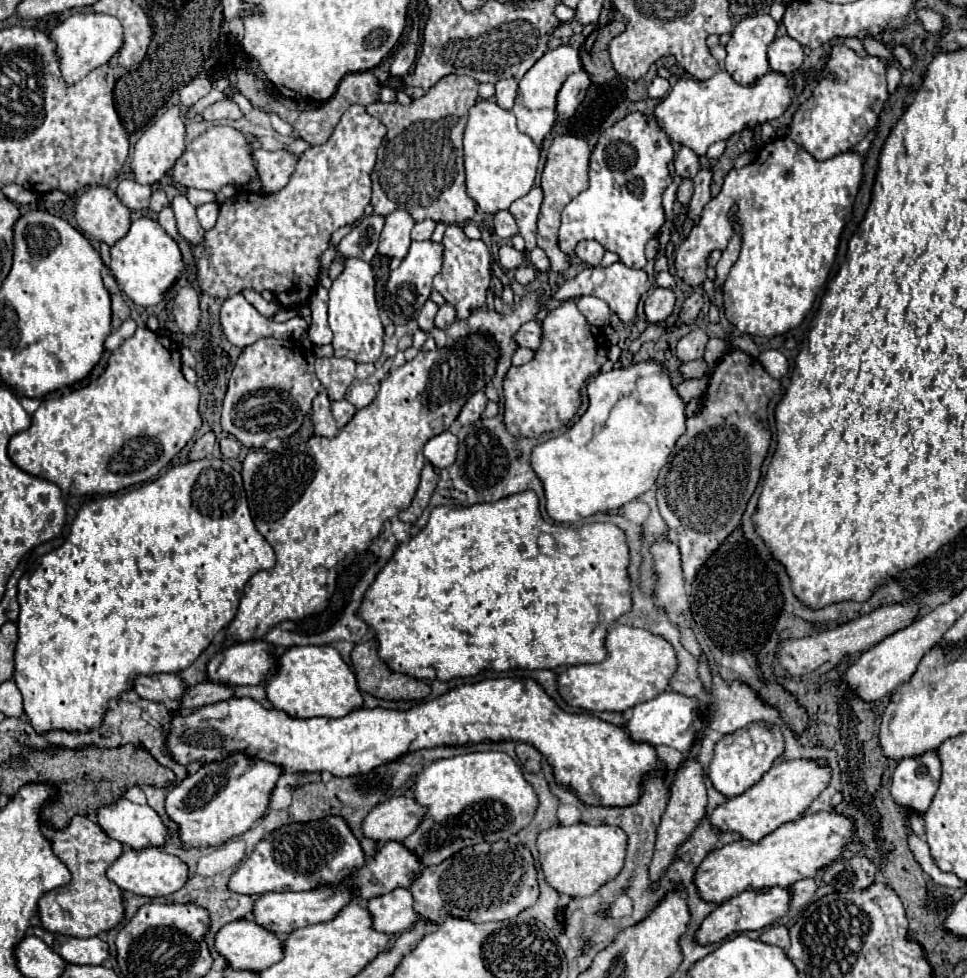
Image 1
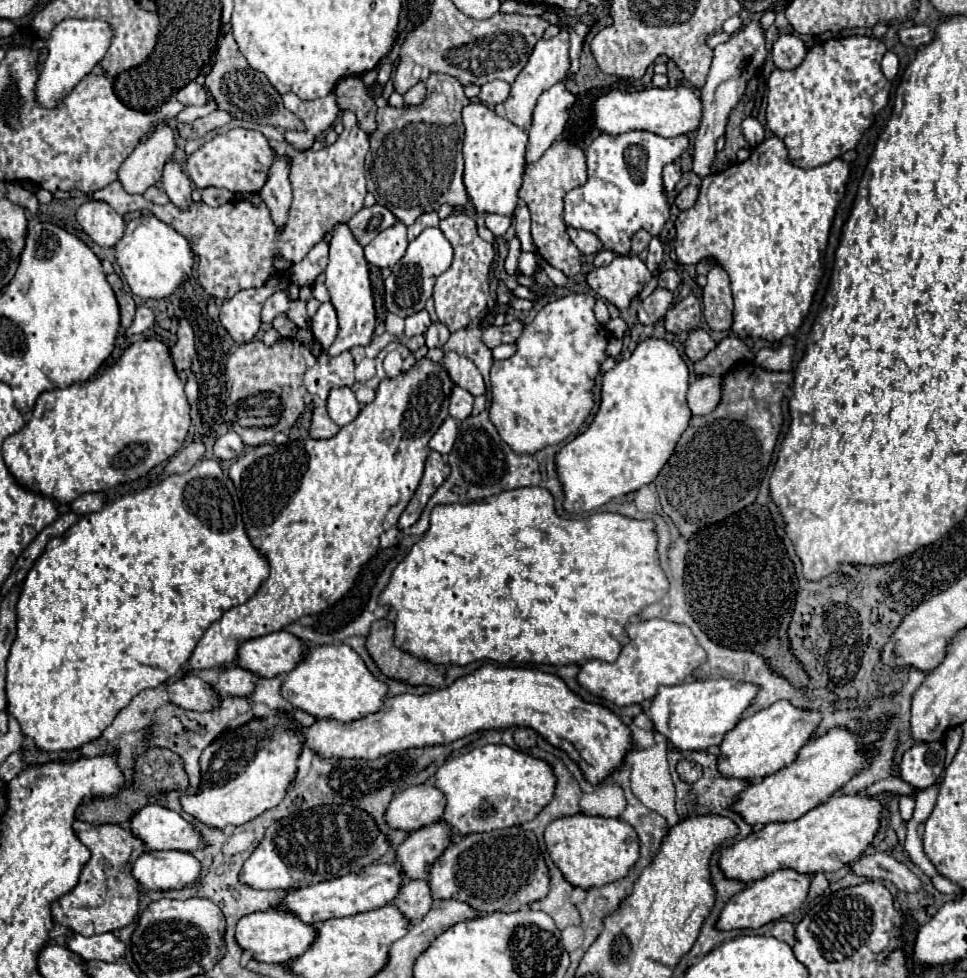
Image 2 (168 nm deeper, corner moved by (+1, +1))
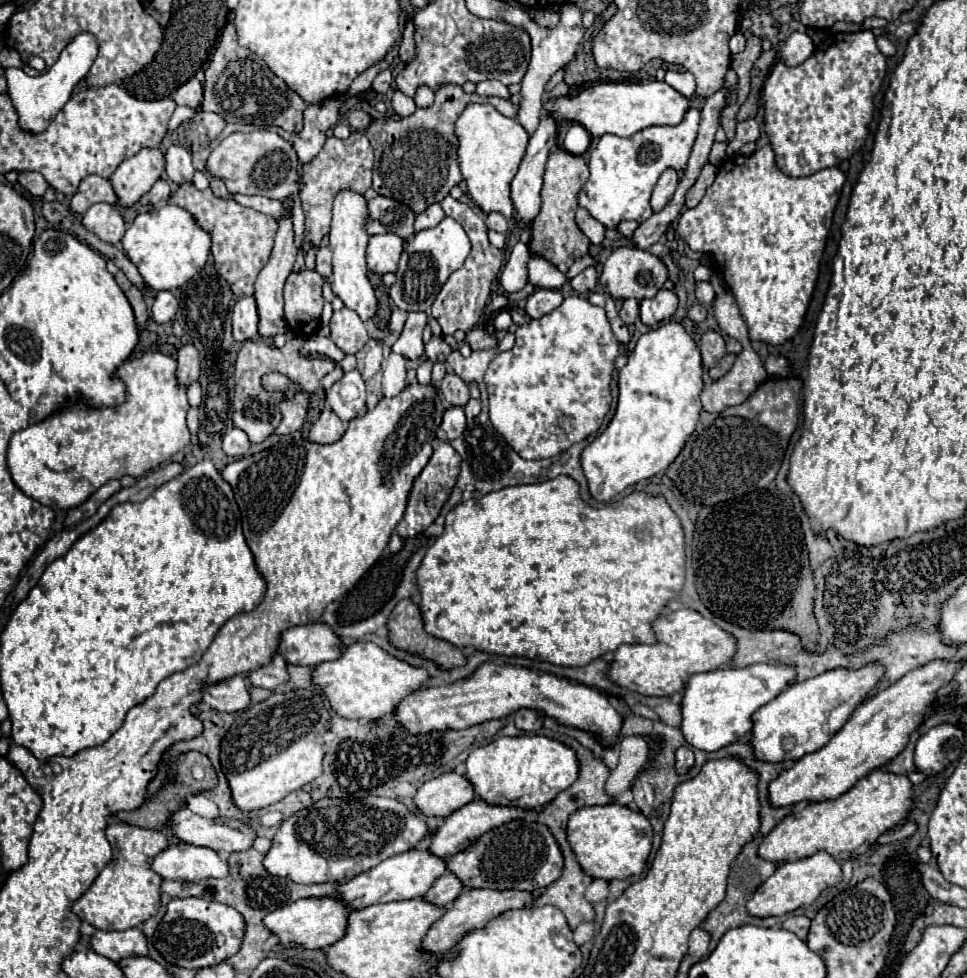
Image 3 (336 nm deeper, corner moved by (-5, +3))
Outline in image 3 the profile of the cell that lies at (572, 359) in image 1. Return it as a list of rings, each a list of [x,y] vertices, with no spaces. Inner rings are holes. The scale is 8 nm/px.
[[[569,296],[551,314],[521,324],[515,334],[515,346],[497,354],[485,374],[489,420],[521,458],[551,458],[565,452],[571,444],[583,442],[601,428],[613,400],[611,380],[619,356],[619,342],[609,326],[605,310],[579,296]]]

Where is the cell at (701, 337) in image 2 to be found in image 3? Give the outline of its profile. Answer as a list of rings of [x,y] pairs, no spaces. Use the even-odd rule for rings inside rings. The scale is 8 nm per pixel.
[[[705,332],[699,340],[705,368],[713,368],[725,356],[725,340],[719,332]]]

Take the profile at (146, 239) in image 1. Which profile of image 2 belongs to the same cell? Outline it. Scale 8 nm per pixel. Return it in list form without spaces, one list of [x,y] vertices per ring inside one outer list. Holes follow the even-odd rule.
[[[139,216],[127,224],[123,238],[115,244],[115,258],[131,292],[141,298],[167,298],[191,276],[193,268],[189,242],[155,216]]]

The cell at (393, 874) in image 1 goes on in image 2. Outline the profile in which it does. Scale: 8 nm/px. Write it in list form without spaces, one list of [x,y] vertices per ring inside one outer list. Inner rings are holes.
[[[435,822],[411,832],[395,850],[395,860],[401,872],[411,880],[425,880],[431,864],[449,844],[449,828]]]

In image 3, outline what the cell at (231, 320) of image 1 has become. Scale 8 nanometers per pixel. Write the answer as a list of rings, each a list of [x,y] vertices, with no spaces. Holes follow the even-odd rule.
[[[253,296],[239,298],[233,306],[231,320],[233,320],[233,338],[235,340],[239,340],[239,342],[255,340],[257,338],[257,324],[259,324],[255,298]]]

